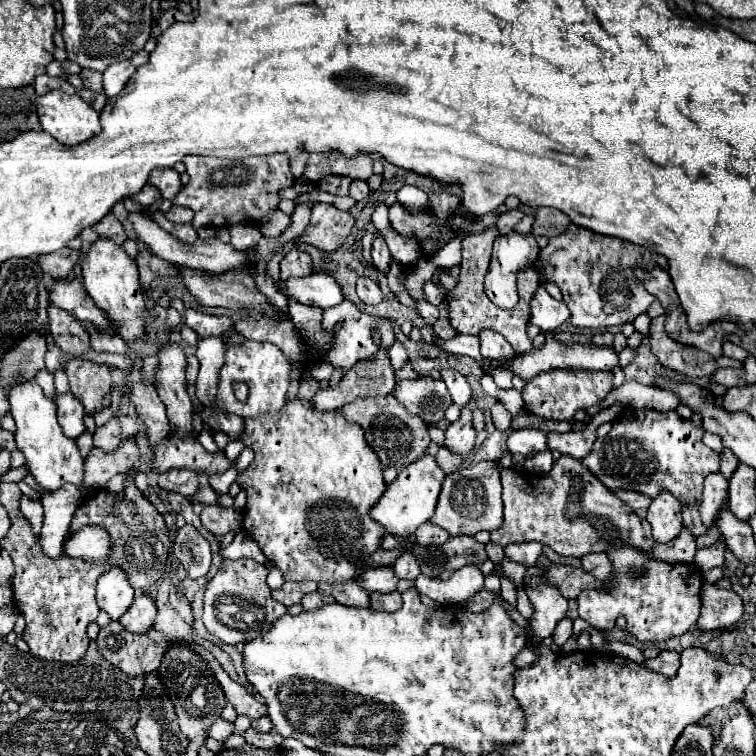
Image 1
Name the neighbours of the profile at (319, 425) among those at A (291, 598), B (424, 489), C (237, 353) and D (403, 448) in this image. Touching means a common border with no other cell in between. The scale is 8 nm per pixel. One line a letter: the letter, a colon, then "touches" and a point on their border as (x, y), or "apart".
A: touches (301, 580)
B: touches (373, 507)
C: touches (268, 413)
D: touches (364, 437)

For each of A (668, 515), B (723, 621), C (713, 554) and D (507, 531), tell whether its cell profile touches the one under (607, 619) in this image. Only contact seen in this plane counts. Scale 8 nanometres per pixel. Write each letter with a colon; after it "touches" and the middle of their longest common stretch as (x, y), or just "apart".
A: apart
B: touches (701, 602)
C: touches (698, 567)
D: touches (648, 554)

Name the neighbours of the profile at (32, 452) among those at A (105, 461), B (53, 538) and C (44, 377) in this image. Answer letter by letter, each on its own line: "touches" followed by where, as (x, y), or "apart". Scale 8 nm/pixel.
A: touches (82, 470)
B: touches (61, 487)
C: touches (42, 390)

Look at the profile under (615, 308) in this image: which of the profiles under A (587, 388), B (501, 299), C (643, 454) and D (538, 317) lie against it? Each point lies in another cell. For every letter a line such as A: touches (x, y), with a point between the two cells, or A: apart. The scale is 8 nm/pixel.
A: apart
B: touches (537, 258)
C: apart
D: touches (567, 307)

